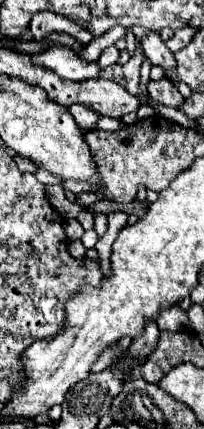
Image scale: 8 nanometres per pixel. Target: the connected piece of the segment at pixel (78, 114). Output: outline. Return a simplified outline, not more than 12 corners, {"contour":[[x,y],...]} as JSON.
{"contour":[[72,105],[68,111],[84,131],[94,129],[100,113]]}

